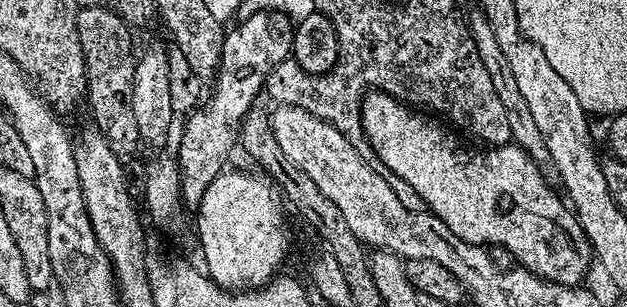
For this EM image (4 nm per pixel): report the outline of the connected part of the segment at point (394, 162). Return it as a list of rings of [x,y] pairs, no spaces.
[[[367,93],[362,100],[362,133],[374,150],[375,159],[399,183],[402,181],[404,185],[411,186],[415,196],[423,202],[419,203],[429,213],[444,220],[444,224],[448,224],[448,228],[452,228],[452,232],[456,232],[460,240],[468,240],[468,244],[487,248],[503,246],[518,261],[515,263],[521,269],[530,270],[536,276],[547,278],[549,282],[561,286],[578,286],[581,278],[583,281],[590,273],[590,242],[563,195],[546,183],[546,178],[542,175],[543,167],[525,150],[513,144],[482,148],[486,150],[469,150],[466,146],[458,146],[459,135],[449,125],[441,121],[429,122],[425,116],[427,117],[425,113],[399,102],[390,94]]]

